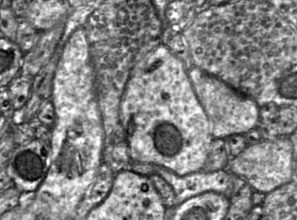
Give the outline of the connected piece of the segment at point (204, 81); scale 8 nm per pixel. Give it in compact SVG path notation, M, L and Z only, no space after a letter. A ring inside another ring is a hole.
M193 66L187 71L195 94L211 122L211 133L214 138L226 138L232 134L245 134L258 127L260 107L249 96L243 95L219 78Z

